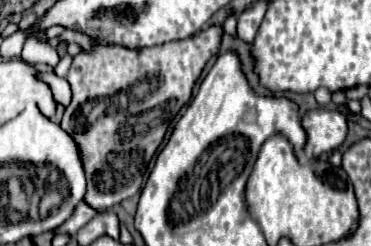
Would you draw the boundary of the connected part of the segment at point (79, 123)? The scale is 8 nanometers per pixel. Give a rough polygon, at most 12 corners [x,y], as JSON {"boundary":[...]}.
{"boundary":[[222,27],[74,57],[60,125],[98,211],[140,191]]}

